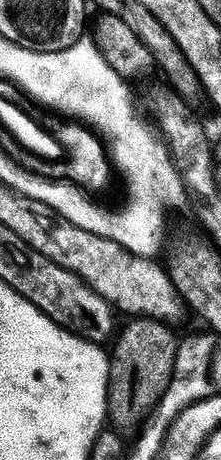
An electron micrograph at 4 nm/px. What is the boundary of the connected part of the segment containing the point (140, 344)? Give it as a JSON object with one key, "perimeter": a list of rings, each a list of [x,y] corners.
{"perimeter":[[[138,315],[132,317],[130,322],[120,331],[116,339],[115,354],[113,350],[111,361],[111,379],[107,385],[107,416],[110,425],[120,432],[138,431],[146,422],[148,416],[155,410],[156,404],[161,400],[165,388],[169,388],[169,380],[173,376],[173,368],[176,364],[176,352],[180,339],[176,336],[175,328],[160,318]]]}

